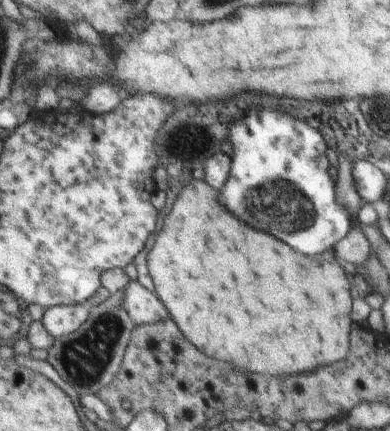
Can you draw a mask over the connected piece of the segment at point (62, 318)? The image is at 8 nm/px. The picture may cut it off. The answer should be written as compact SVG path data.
M86 304L53 305L45 308L42 323L55 337L74 333L85 319L88 319L89 307Z

